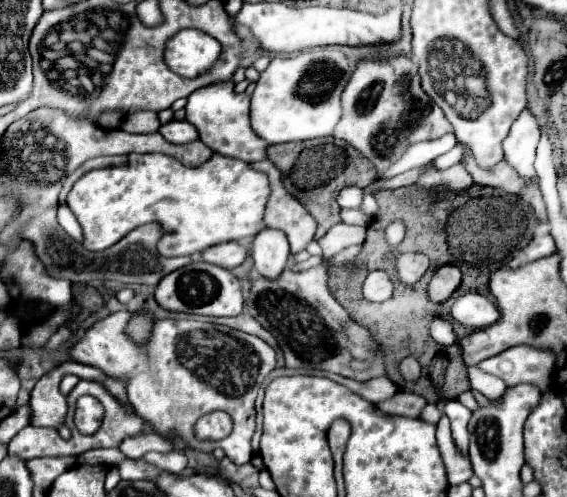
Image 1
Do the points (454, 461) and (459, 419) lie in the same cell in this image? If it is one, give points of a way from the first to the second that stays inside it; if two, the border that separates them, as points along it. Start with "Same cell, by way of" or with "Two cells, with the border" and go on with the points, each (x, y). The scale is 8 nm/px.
Two cells, with the border (445, 415), (447, 415), (450, 420), (452, 437), (454, 438), (456, 449), (459, 449), (460, 453), (464, 453), (467, 455)

